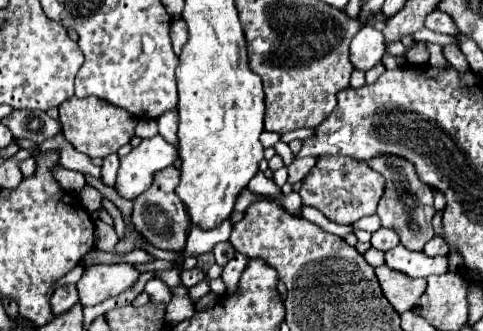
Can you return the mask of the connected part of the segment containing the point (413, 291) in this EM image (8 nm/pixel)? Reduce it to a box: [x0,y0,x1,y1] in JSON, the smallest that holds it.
[376,266,426,314]

